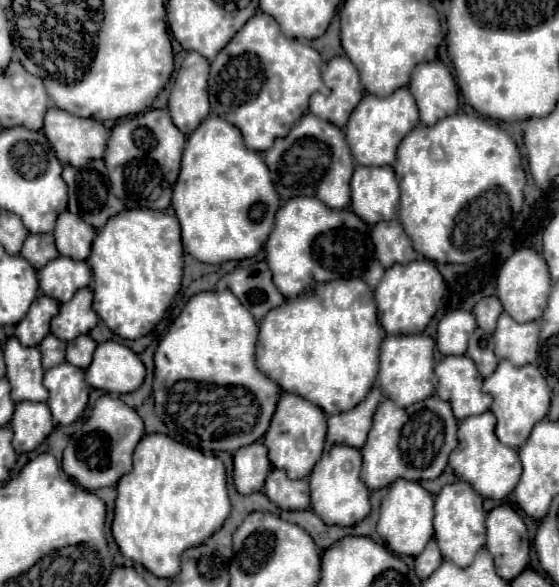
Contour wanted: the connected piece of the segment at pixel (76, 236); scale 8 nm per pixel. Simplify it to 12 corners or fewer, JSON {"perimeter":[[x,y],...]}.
{"perimeter":[[58,215],[54,239],[60,255],[84,261],[94,227],[78,215]]}

